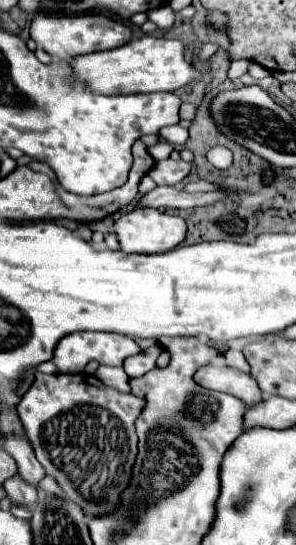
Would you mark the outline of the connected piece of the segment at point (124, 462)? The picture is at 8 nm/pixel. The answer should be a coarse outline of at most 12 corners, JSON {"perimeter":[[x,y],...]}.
{"perimeter":[[38,374],[16,412],[88,518],[118,504],[140,398]]}

